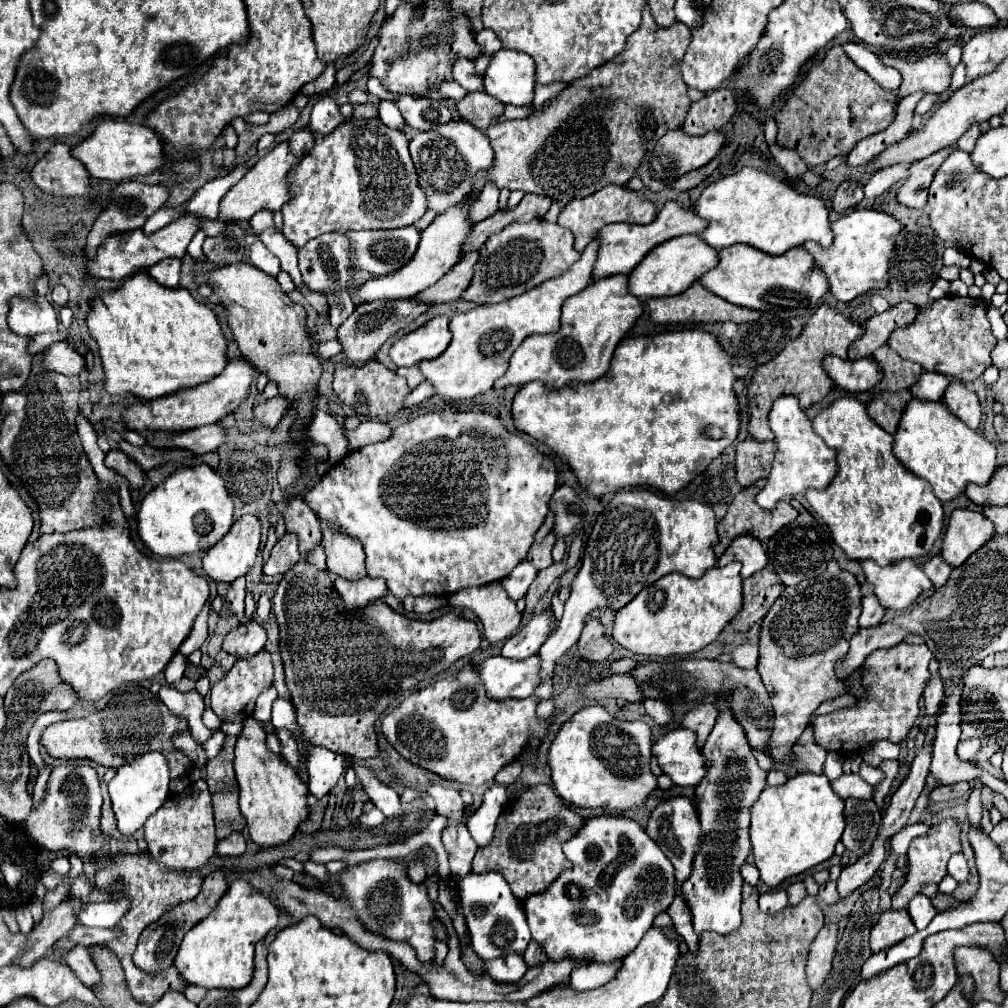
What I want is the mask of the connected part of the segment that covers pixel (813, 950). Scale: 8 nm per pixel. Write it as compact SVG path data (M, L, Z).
M824 924L810 944L806 960L806 980L812 990L818 990L824 984L826 976L830 974L836 952L836 934L838 934L836 924Z

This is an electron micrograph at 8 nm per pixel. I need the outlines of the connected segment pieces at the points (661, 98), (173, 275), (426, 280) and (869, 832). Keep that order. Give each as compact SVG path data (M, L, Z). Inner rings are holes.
M646 4L642 26L628 38L626 48L616 58L598 66L586 78L570 82L560 96L544 102L532 116L524 120L498 122L486 130L494 150L494 162L488 170L480 170L472 178L470 194L476 196L486 182L490 182L498 188L548 196L564 206L568 200L590 196L608 184L626 184L634 176L632 170L636 168L636 162L640 162L648 150L654 150L660 136L672 128L680 128L684 114L688 112L690 100L686 96L684 80L680 78L680 70L672 66L672 62L684 54L688 38L688 26L682 22L676 22L670 28L658 28Z
M166 258L160 260L158 264L148 268L148 274L162 286L166 288L176 288L179 286L182 260L178 258Z
M468 198L468 202L458 202L456 206L452 206L452 210L446 210L444 214L436 216L432 220L432 224L422 230L420 234L420 244L418 250L414 252L414 256L410 258L408 264L404 264L402 268L398 268L392 274L384 274L384 276L376 276L366 280L364 284L356 286L354 290L354 304L366 304L366 302L374 302L374 300L400 300L400 298L412 298L418 292L430 288L438 278L442 278L456 262L458 262L458 254L460 254L460 246L466 240L468 232L470 232L470 222L468 222L468 208L474 202L474 198Z
M848 798L844 804L846 828L842 834L842 844L860 860L868 854L868 850L872 850L880 828L880 810L874 800Z

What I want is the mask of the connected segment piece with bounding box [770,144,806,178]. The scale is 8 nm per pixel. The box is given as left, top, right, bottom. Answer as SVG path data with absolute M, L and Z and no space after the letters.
M770 146L770 152L774 156L774 160L778 162L778 166L790 176L790 178L800 178L806 172L804 162L800 162L800 156L794 150L782 148L782 146Z

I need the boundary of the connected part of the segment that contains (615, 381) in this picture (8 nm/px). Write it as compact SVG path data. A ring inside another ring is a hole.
M674 330L674 332L652 334L652 336L632 336L632 338L624 338L618 344L618 348L614 350L610 370L604 374L604 378L598 378L598 380L586 382L586 384L578 384L578 382L568 384L560 390L546 390L542 382L530 382L530 384L522 386L512 400L512 420L514 420L514 426L518 432L524 432L530 438L546 444L560 460L564 460L570 466L570 470L574 472L574 476L578 478L578 482L584 486L588 496L602 498L604 494L610 494L616 490L636 488L636 486L646 486L646 484L648 484L648 488L660 490L664 494L676 494L686 484L690 484L702 470L706 470L706 466L716 456L720 456L726 446L730 446L734 442L734 438L738 434L738 426L740 426L738 400L732 390L734 382L736 382L736 376L732 374L732 362L728 362L728 354L724 354L718 340L704 330Z

